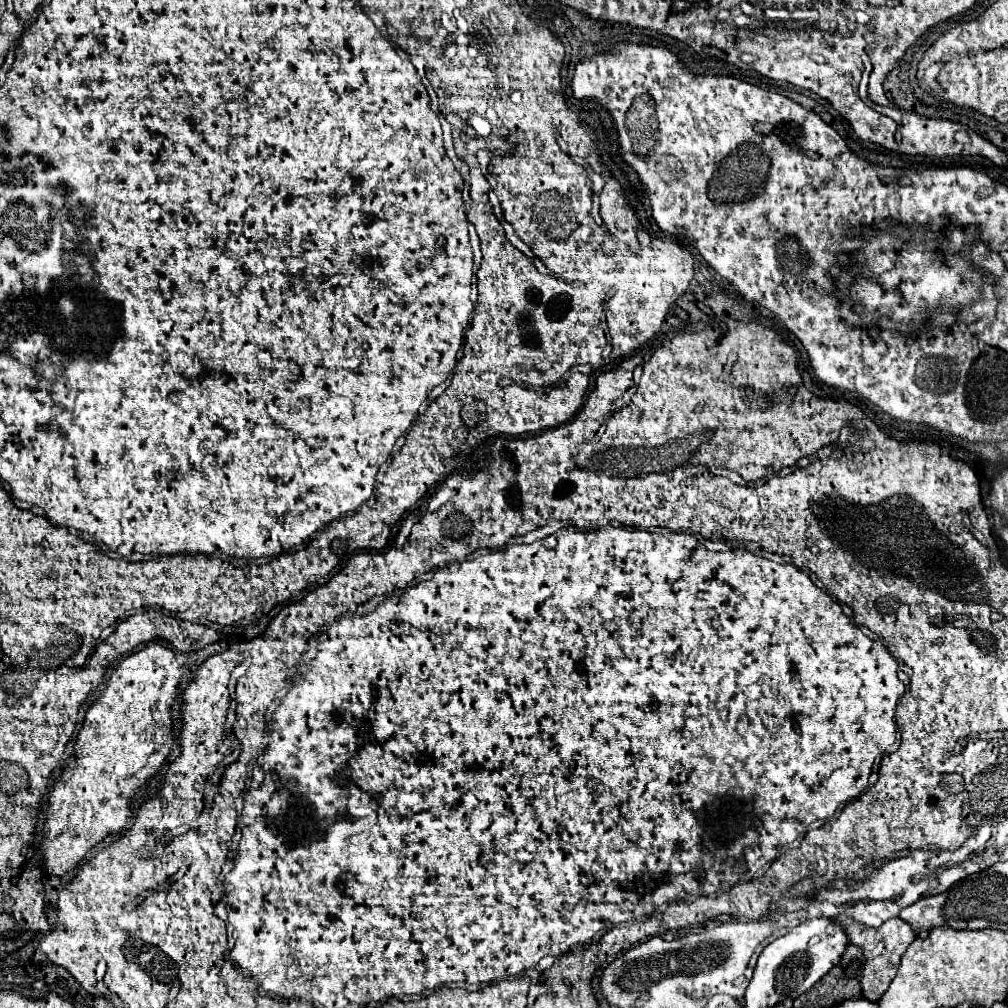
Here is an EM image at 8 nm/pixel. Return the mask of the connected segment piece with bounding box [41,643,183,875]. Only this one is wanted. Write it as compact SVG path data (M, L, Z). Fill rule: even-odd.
M153 643L123 659L111 673L103 695L89 707L73 755L49 795L43 857L51 875L75 869L105 837L129 825L135 793L155 777L173 749L171 705L183 681L175 652Z

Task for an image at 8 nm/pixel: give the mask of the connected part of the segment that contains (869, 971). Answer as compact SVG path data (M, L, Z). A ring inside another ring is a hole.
M841 915L841 917L839 917L839 923L845 927L845 931L847 931L851 943L859 945L859 947L863 949L863 953L865 953L867 963L865 963L863 979L861 979L863 997L867 997L869 1001L877 1003L877 1001L885 995L889 983L893 981L893 977L895 977L895 973L897 973L897 967L899 967L899 959L901 959L901 955L905 953L907 945L915 941L917 933L913 931L913 927L911 927L909 923L905 923L905 921L899 919L899 917L885 921L879 929L865 927L863 923L855 923L855 919L851 919L851 917L847 917L847 915Z

